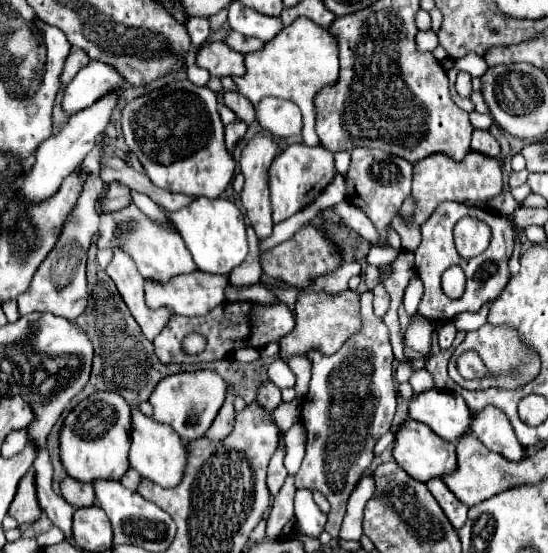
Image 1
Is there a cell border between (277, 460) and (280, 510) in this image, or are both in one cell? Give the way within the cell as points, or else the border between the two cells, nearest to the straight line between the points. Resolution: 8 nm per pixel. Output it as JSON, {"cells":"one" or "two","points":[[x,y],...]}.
{"cells":"two","points":[[274,497],[279,493],[279,490],[283,487],[283,484],[285,483],[285,480],[287,479],[288,475]]}

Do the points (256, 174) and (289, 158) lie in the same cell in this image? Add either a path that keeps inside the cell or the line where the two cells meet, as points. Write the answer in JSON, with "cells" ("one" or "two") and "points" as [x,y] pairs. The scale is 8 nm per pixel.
{"cells":"two","points":[[274,225],[270,190],[268,187],[268,171],[275,156],[280,151]]}

